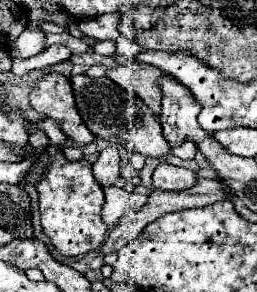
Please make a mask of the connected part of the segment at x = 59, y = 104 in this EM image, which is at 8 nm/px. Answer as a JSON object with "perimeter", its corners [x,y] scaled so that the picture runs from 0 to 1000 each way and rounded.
{"perimeter":[[[175,260],[144,281],[144,301],[128,301],[113,336],[121,363],[152,390],[206,404],[237,432],[253,466],[292,493],[339,500],[370,479],[292,370],[292,342],[276,329],[276,295],[261,288],[261,274],[191,274],[191,260]]]}

